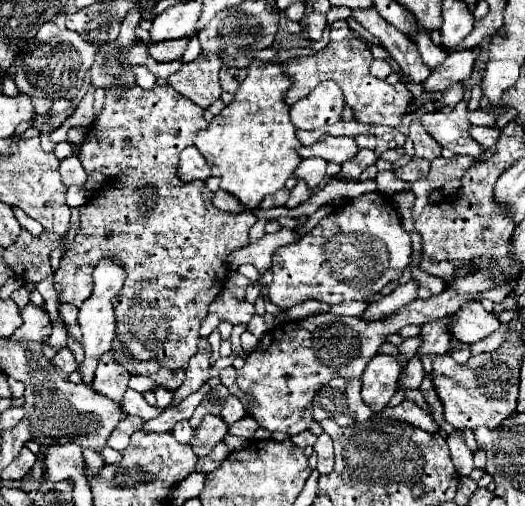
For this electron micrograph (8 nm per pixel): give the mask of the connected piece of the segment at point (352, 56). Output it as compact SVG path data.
M346 20L336 21L329 25L329 28L330 41L325 49L317 51L311 57L297 57L297 59L287 61L285 73L291 73L291 77L293 77L293 85L285 95L287 103L293 105L295 101L309 95L315 89L315 85L319 85L321 81L333 79L341 87L341 91L345 95L345 103L349 107L353 107L357 121L389 125L389 127L401 125L405 109L413 97L409 93L409 89L403 83L389 85L387 81L377 79L369 73L369 65L373 61L369 45L361 37L357 37L357 33L350 29Z

